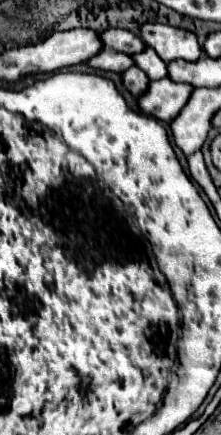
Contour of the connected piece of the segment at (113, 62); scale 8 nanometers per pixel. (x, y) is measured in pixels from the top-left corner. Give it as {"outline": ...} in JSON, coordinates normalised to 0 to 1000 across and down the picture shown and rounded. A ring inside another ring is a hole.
{"outline":[[[462,115],[452,124],[434,124],[425,133],[398,138],[398,147],[416,156],[452,156],[452,161],[507,161],[507,166],[561,166],[579,156],[597,156],[597,129],[543,124],[525,115]]]}

